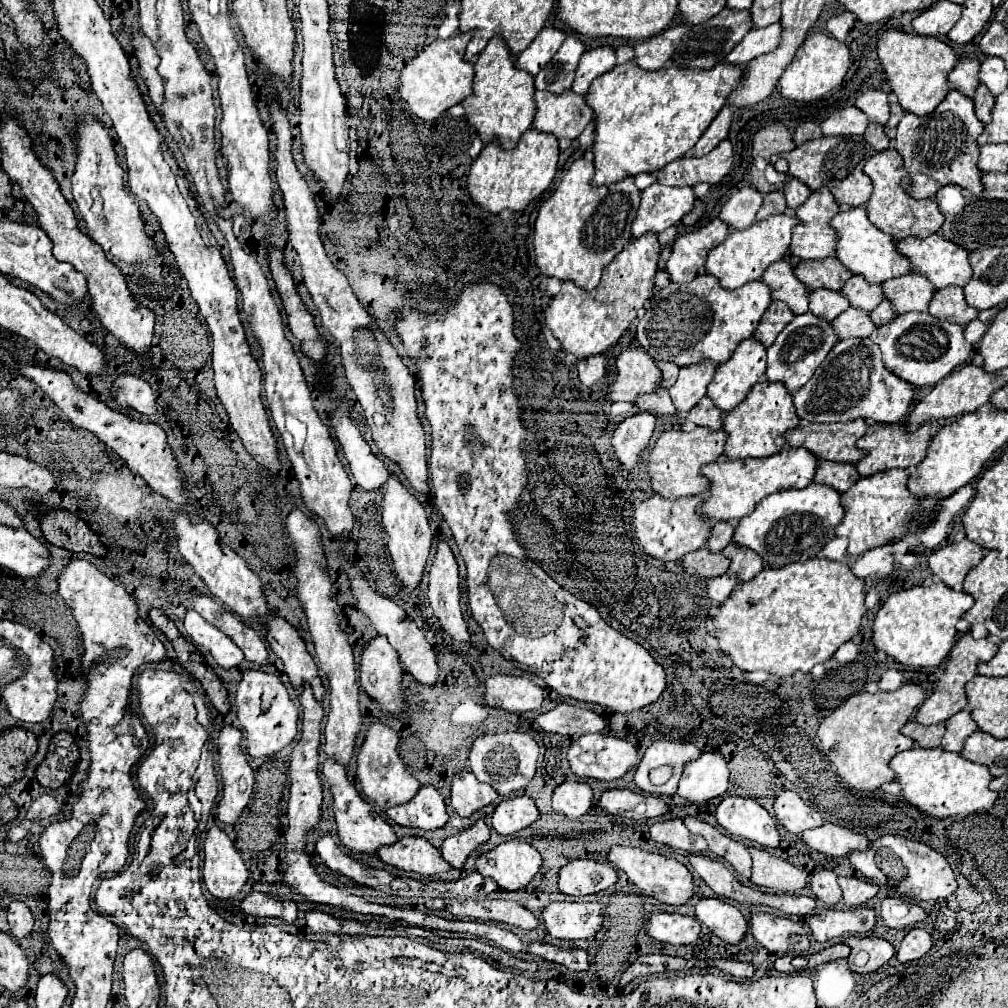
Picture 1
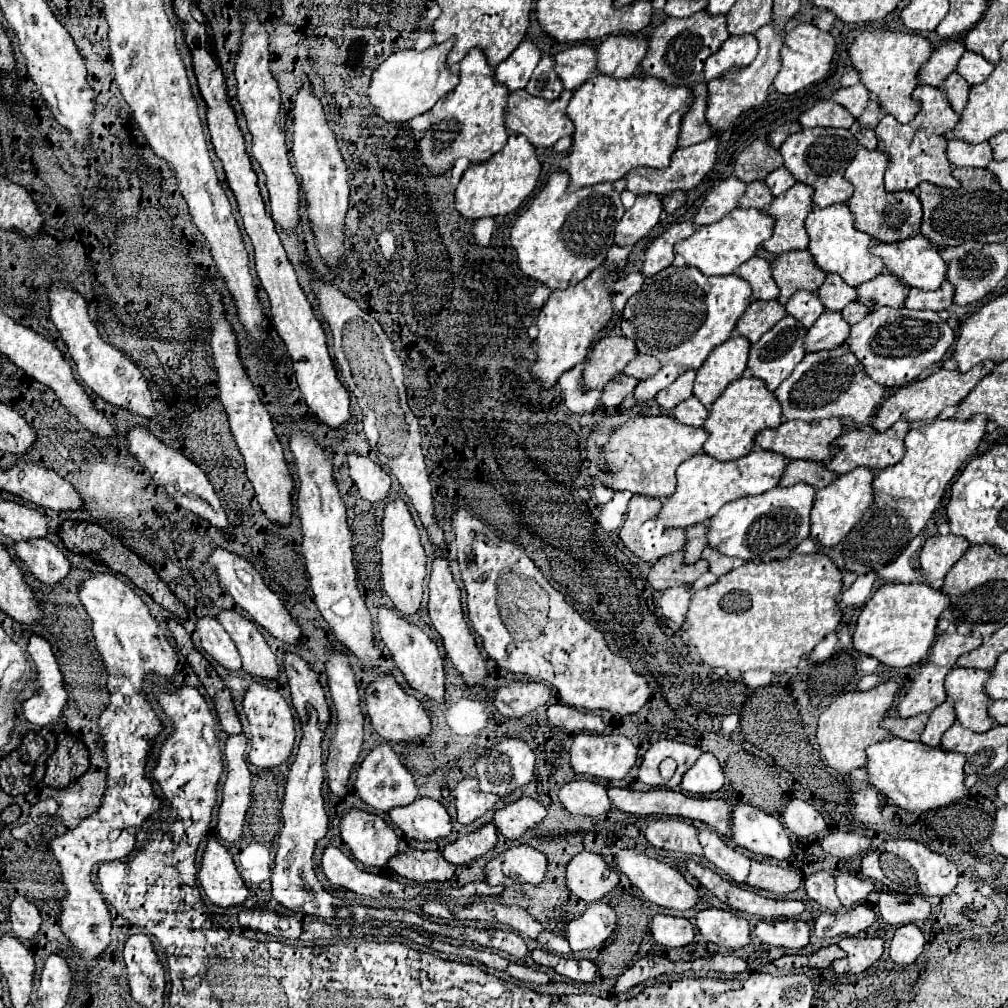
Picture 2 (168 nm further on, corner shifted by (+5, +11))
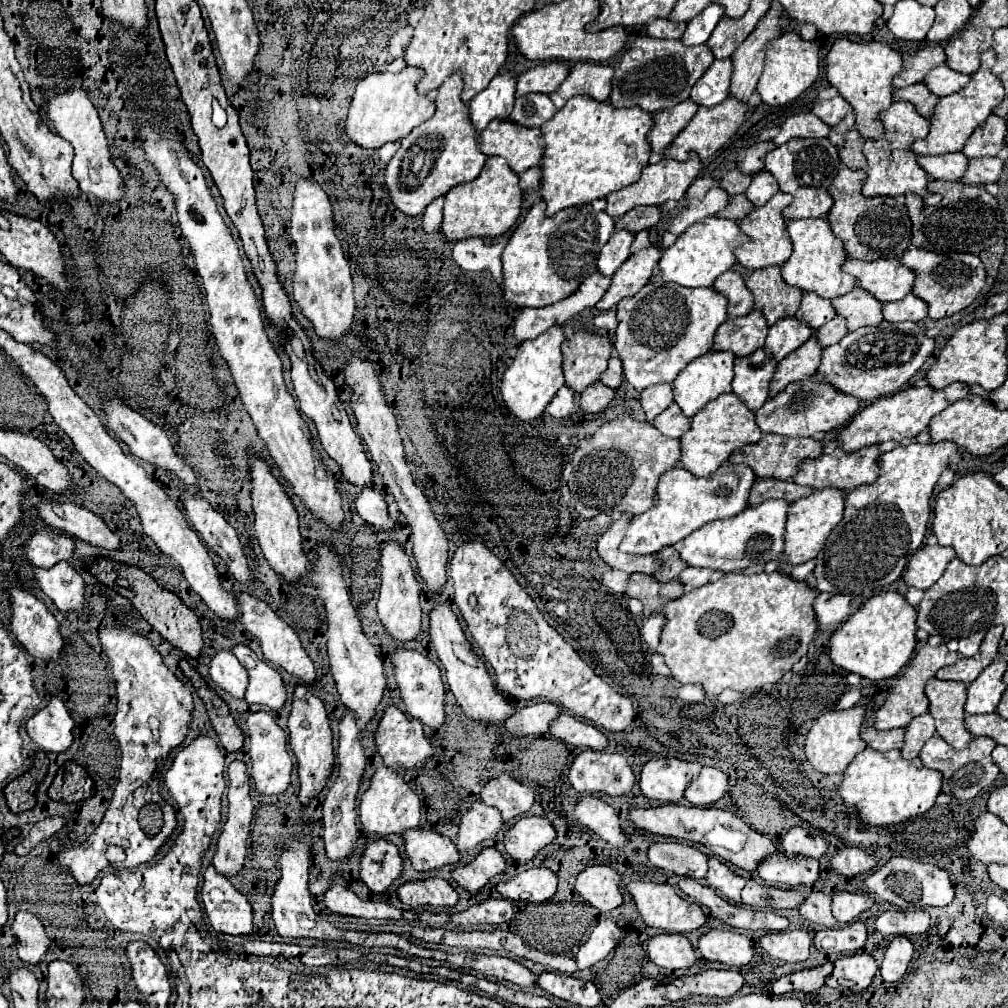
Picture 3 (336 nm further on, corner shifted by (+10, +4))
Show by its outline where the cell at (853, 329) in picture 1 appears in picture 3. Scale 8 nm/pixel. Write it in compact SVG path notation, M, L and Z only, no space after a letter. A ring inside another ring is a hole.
M810 337L804 345L800 345L800 349L784 357L784 361L778 363L778 371L770 383L770 395L776 395L788 383L802 381L804 377L816 373L816 365L820 365L820 351L824 351L820 341Z

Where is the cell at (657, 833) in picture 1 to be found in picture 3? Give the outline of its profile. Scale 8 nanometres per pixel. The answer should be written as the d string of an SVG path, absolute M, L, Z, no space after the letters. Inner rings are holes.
M664 841L652 843L648 847L648 859L652 865L668 869L676 875L688 875L694 879L706 877L706 861L708 857L690 843L680 841Z

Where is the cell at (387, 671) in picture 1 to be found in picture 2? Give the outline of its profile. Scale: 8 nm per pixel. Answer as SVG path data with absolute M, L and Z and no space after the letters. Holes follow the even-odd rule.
M383 676L377 682L369 684L369 688L365 690L365 700L367 700L367 714L371 718L371 724L383 740L413 742L419 736L431 734L431 720L429 720L427 712L423 710L421 702L417 698L411 698L409 694L405 694L393 676Z

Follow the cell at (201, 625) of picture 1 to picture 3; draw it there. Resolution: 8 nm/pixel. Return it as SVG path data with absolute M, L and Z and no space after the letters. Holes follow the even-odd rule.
M218 649L210 661L210 677L212 681L226 689L232 697L244 697L248 685L248 673L240 665L240 661L228 649Z

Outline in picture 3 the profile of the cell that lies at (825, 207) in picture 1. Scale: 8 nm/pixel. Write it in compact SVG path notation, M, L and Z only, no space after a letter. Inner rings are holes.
M776 193L764 207L756 207L752 213L748 213L744 217L744 221L740 221L740 227L746 235L750 235L752 243L744 243L742 247L736 249L736 259L740 265L748 267L748 269L762 269L762 267L770 267L770 265L784 265L784 261L788 261L788 257L792 255L792 241L788 237L786 231L786 219L782 215L782 211L792 203L792 197L788 197L788 193Z

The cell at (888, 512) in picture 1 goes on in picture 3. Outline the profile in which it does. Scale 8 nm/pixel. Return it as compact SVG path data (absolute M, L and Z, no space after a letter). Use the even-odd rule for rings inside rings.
M820 489L814 491L810 497L804 497L796 503L790 505L788 511L788 521L786 521L786 545L784 545L784 555L788 555L788 561L792 565L806 563L808 559L814 559L832 529L840 523L840 517L844 517L844 491L842 489Z

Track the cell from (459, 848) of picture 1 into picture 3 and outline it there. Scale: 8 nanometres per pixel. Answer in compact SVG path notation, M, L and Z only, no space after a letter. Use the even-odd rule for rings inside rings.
M482 849L468 865L456 865L452 869L452 879L468 889L472 895L478 893L496 873L502 873L506 867L504 857L494 849Z

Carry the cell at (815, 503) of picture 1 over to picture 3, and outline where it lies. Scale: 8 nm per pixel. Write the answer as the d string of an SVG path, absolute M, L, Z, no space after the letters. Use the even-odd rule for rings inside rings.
M784 499L764 501L758 507L748 507L736 517L710 521L682 541L680 557L692 567L708 567L718 571L744 571L748 567L778 561L784 551L784 525L790 503Z

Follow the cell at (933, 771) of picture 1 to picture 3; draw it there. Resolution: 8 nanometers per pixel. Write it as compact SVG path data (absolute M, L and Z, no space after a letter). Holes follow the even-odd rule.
M864 749L858 753L844 771L844 781L840 783L840 797L846 805L858 807L862 821L868 825L894 825L914 819L934 807L940 791L942 773L924 769L924 765L916 765L912 761L904 761L900 751L880 753L876 749Z

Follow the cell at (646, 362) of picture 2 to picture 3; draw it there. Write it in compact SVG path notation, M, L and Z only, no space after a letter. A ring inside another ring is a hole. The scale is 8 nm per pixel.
M614 353L614 355L612 355L612 361L608 363L608 369L602 373L600 381L602 381L604 385L608 385L608 387L620 387L622 379L624 379L624 375L622 375L622 361L620 361L620 357Z

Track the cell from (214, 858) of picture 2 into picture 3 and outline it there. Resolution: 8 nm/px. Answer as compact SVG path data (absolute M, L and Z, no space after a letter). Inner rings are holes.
M208 865L204 871L202 903L216 931L230 935L248 935L252 931L252 907L248 899L234 889L228 877L216 873L214 865Z

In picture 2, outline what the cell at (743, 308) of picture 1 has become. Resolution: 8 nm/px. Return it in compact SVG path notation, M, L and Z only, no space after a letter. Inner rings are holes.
M669 266L655 276L645 278L643 288L625 304L621 332L625 338L635 342L639 354L655 356L661 368L653 374L653 378L649 376L637 382L633 398L655 398L655 394L671 386L677 376L687 370L697 370L709 356L709 350L731 336L737 320L751 302L749 294L749 284L735 274L705 278L699 270L689 266Z

